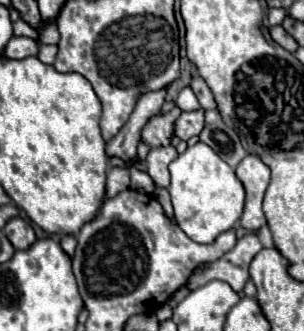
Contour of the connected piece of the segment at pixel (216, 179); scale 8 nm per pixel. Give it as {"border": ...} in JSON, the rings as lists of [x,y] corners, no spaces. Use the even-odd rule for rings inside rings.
{"border":[[[204,142],[188,146],[188,150],[170,164],[170,178],[168,192],[174,206],[176,224],[190,240],[210,244],[222,232],[232,230],[240,220],[244,210],[244,186],[236,178],[234,170]]]}

